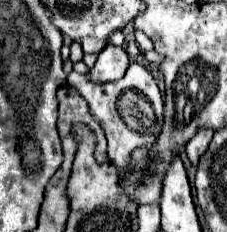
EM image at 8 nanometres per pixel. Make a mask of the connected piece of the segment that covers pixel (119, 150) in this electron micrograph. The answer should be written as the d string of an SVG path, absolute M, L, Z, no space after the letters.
M131 62L125 76L115 82L105 82L96 86L88 81L86 74L71 72L67 82L77 88L87 98L93 116L99 120L105 136L107 136L107 154L109 162L117 168L125 168L129 164L129 154L133 148L143 144L153 144L159 128L163 124L163 98L153 74L139 62Z

